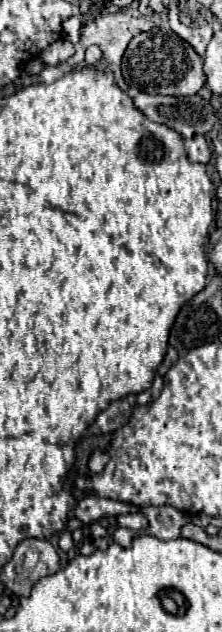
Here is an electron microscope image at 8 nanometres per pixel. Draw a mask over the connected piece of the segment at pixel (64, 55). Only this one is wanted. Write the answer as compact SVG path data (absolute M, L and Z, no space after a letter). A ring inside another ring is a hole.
M58 40L54 44L50 44L42 54L40 58L48 64L62 64L66 62L70 56L74 54L74 44L70 44L68 40Z

